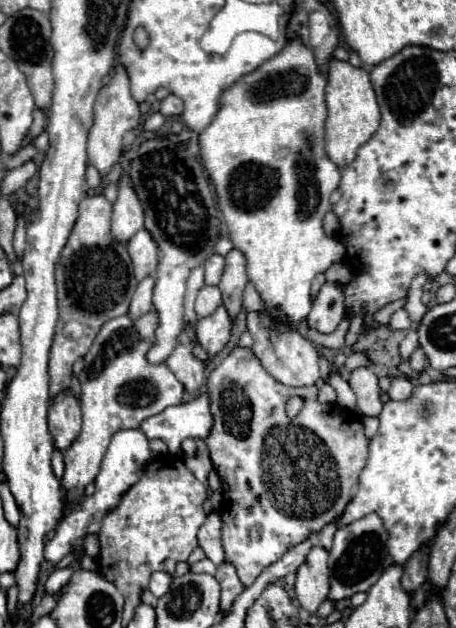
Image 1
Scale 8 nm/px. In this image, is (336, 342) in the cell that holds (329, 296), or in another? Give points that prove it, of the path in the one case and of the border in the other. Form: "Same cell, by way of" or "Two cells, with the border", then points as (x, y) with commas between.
Two cells, with the border (306, 329), (315, 329), (316, 331), (319, 331), (321, 334), (333, 333), (338, 328), (338, 325), (346, 317)

